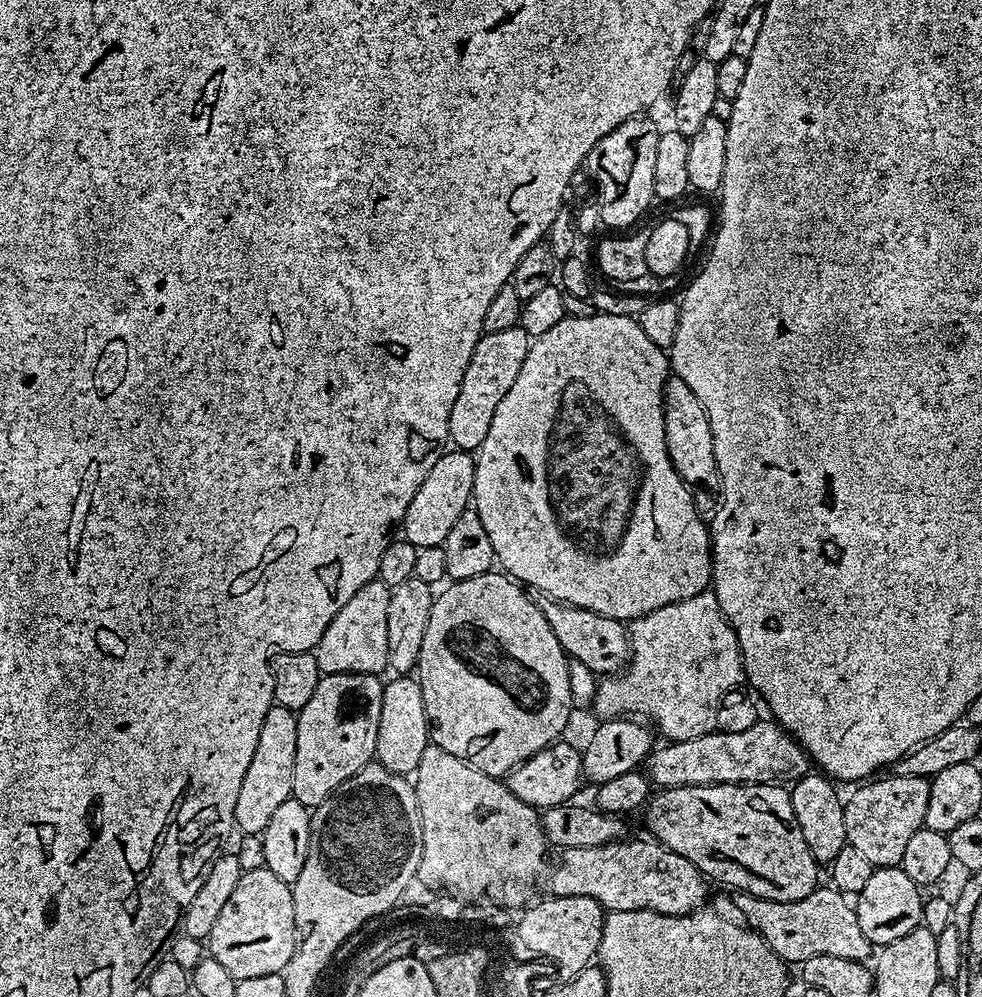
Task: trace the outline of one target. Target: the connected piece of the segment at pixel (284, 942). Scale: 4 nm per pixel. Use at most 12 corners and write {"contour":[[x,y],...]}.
{"contour":[[241,872],[206,941],[238,981],[283,973],[292,886]]}

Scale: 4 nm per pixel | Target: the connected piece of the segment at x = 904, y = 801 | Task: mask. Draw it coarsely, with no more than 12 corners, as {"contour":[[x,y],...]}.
{"contour":[[885,776],[843,808],[847,844],[901,865],[924,825],[929,779]]}

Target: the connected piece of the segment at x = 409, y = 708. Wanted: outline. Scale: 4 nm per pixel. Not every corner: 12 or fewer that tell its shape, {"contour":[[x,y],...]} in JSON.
{"contour":[[419,679],[385,683],[374,760],[407,777],[430,742]]}

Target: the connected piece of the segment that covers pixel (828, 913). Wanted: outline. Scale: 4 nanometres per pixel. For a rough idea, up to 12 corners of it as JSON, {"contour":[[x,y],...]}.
{"contour":[[735,897],[739,919],[792,966],[867,961],[874,946],[849,897]]}

